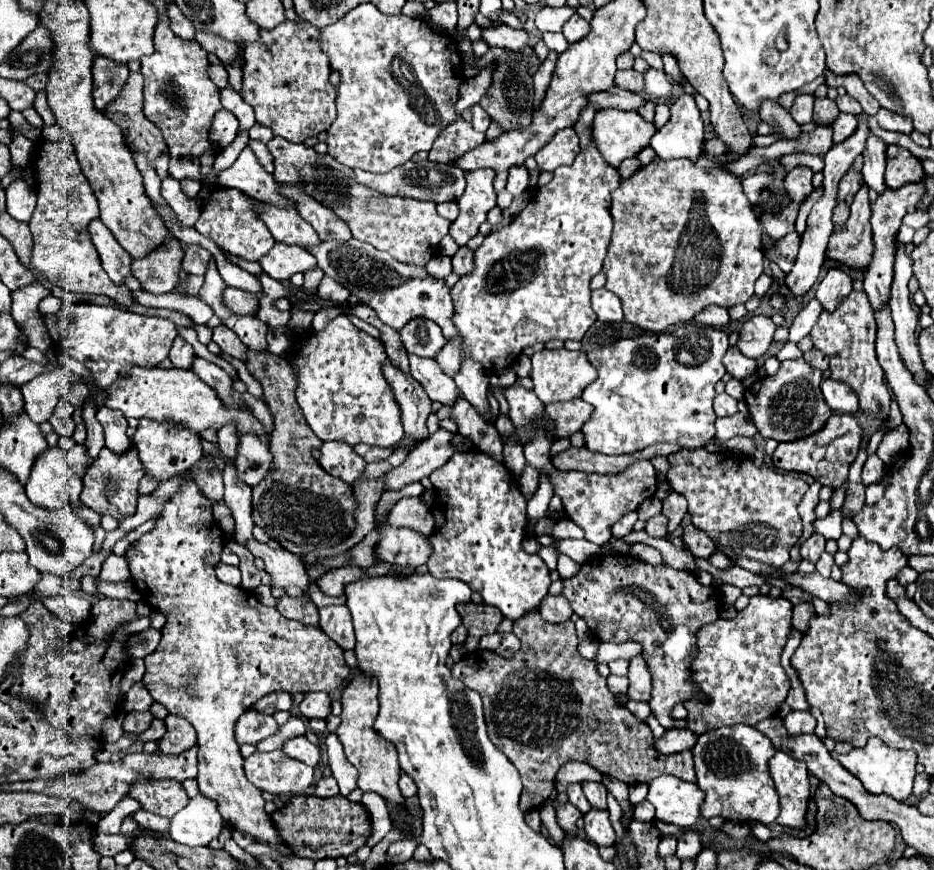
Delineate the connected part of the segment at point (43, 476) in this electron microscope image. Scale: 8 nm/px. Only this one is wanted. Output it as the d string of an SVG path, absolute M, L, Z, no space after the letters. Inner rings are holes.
M47 447L47 449L37 457L37 461L33 463L33 471L31 471L31 475L29 475L29 483L25 485L27 497L29 497L35 505L45 507L45 509L61 509L61 507L65 507L67 503L79 501L81 489L83 489L83 483L75 477L73 469L69 467L69 463L67 463L67 459L65 459L65 451L59 449L59 447Z

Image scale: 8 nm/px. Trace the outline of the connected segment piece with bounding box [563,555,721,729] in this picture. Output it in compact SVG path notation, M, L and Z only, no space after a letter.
M603 555L597 557L581 567L581 571L571 577L563 579L563 595L571 603L573 611L587 621L591 633L599 641L611 641L611 643L625 643L625 641L637 641L643 645L643 657L647 661L647 667L653 675L653 695L649 701L651 711L659 719L659 723L665 729L673 727L671 709L677 703L685 703L687 699L697 695L697 685L689 681L689 663L693 661L695 649L695 633L701 625L713 623L719 619L719 591L715 593L713 587L703 587L691 571L677 571L669 565L653 567L649 563L643 563L631 555L619 557L619 555Z

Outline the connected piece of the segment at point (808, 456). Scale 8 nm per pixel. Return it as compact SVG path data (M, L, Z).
M845 413L831 415L821 431L817 431L805 439L793 441L793 443L779 443L775 453L771 455L771 461L781 471L807 473L821 485L829 485L829 487L837 489L847 479L849 465L857 457L861 437L863 437L863 429L855 415L845 415Z

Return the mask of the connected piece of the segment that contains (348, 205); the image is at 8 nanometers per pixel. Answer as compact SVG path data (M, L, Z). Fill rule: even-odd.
M273 137L267 143L267 149L275 157L273 175L279 183L297 185L307 195L315 195L317 201L325 203L349 225L355 239L361 239L379 251L387 251L397 261L425 265L437 253L441 237L449 233L451 221L437 215L437 203L433 201L387 197L379 195L373 189L361 187L359 183L353 183L353 179L349 179L349 175L353 175L349 167L325 157L325 153L317 155L313 147L295 145L281 137Z

